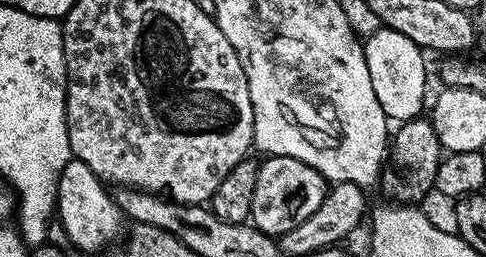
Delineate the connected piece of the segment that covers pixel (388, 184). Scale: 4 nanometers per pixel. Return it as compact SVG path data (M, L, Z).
M417 117L403 122L398 131L393 132L388 152L388 168L381 172L379 188L385 195L385 200L395 204L415 206L421 204L428 193L435 188L437 171L444 155L437 132L431 120Z

